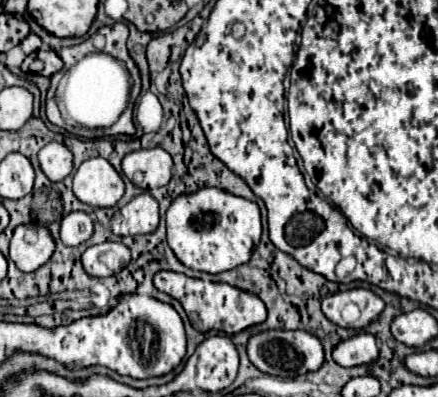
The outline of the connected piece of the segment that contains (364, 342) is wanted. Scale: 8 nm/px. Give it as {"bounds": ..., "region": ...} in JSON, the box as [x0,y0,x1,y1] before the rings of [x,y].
{"bounds":[333,333,379,367],"region":[[[357,333],[349,339],[339,341],[333,347],[333,361],[341,367],[353,367],[353,365],[367,365],[375,361],[379,355],[375,337],[371,333]]]}

